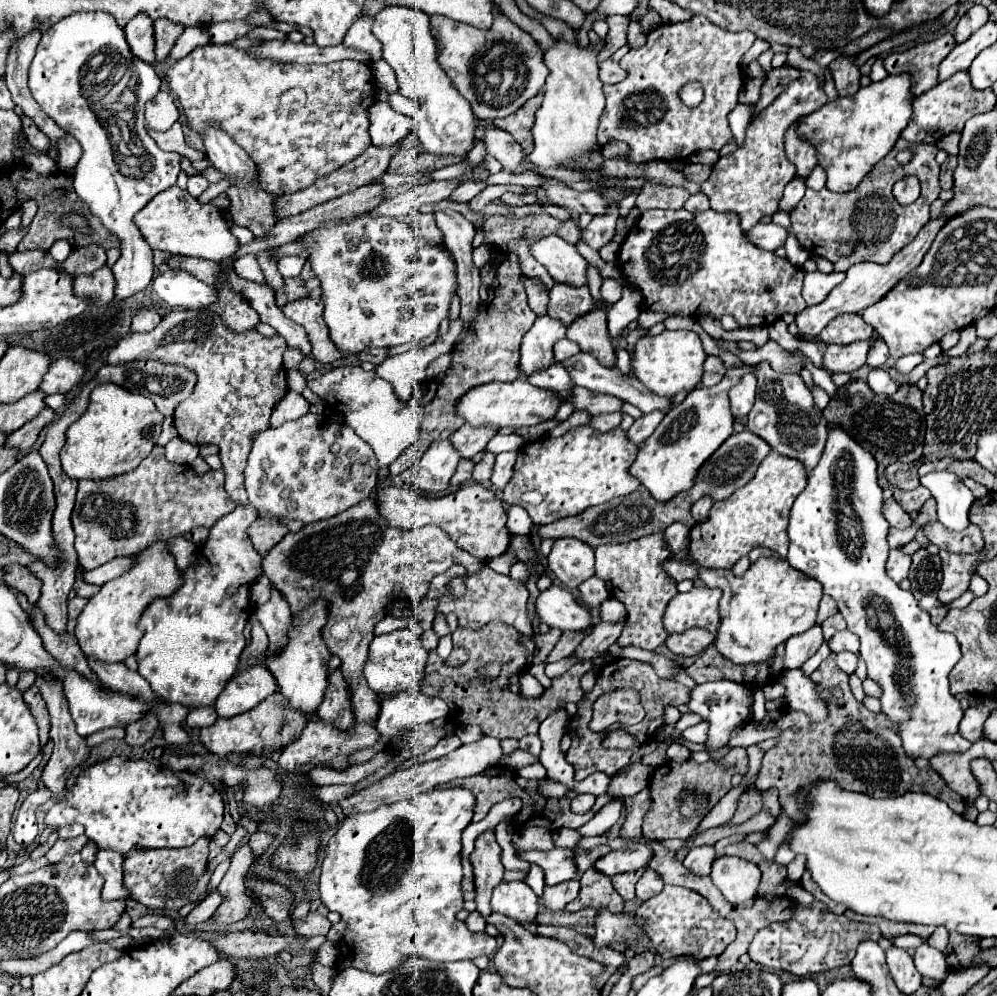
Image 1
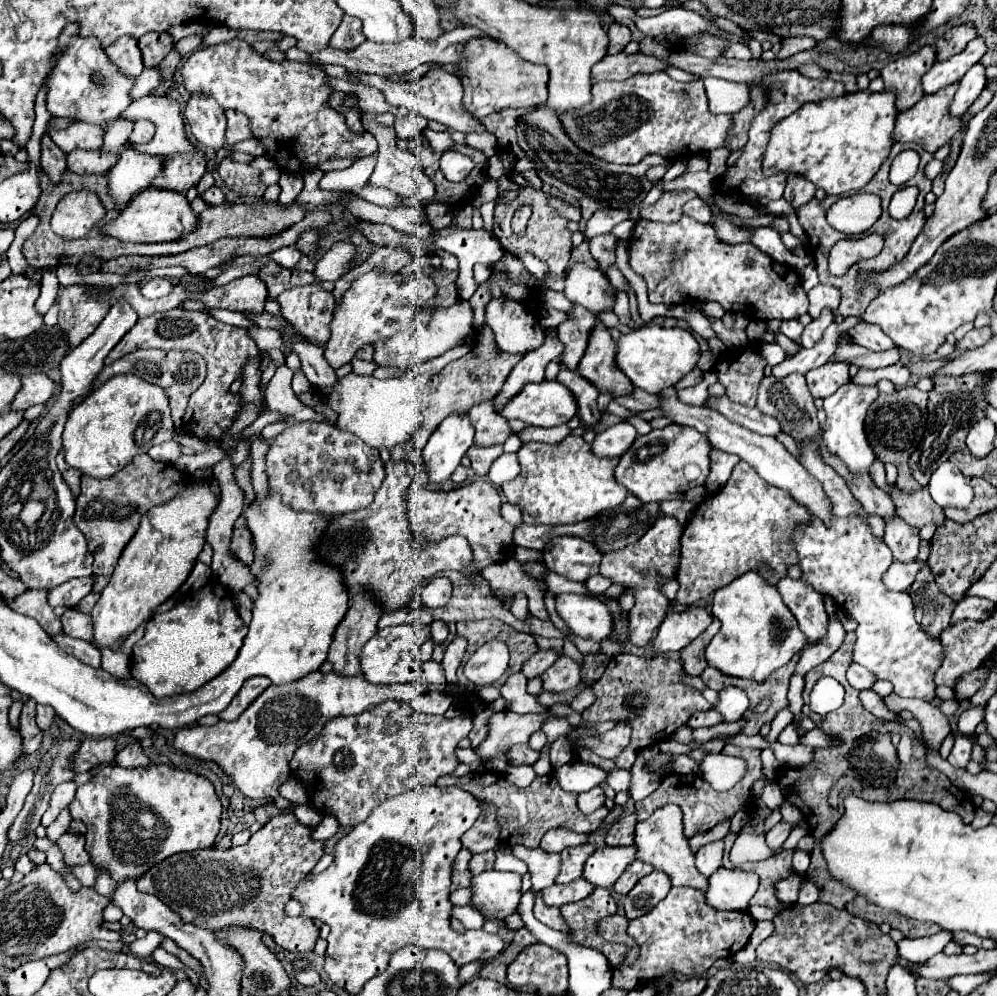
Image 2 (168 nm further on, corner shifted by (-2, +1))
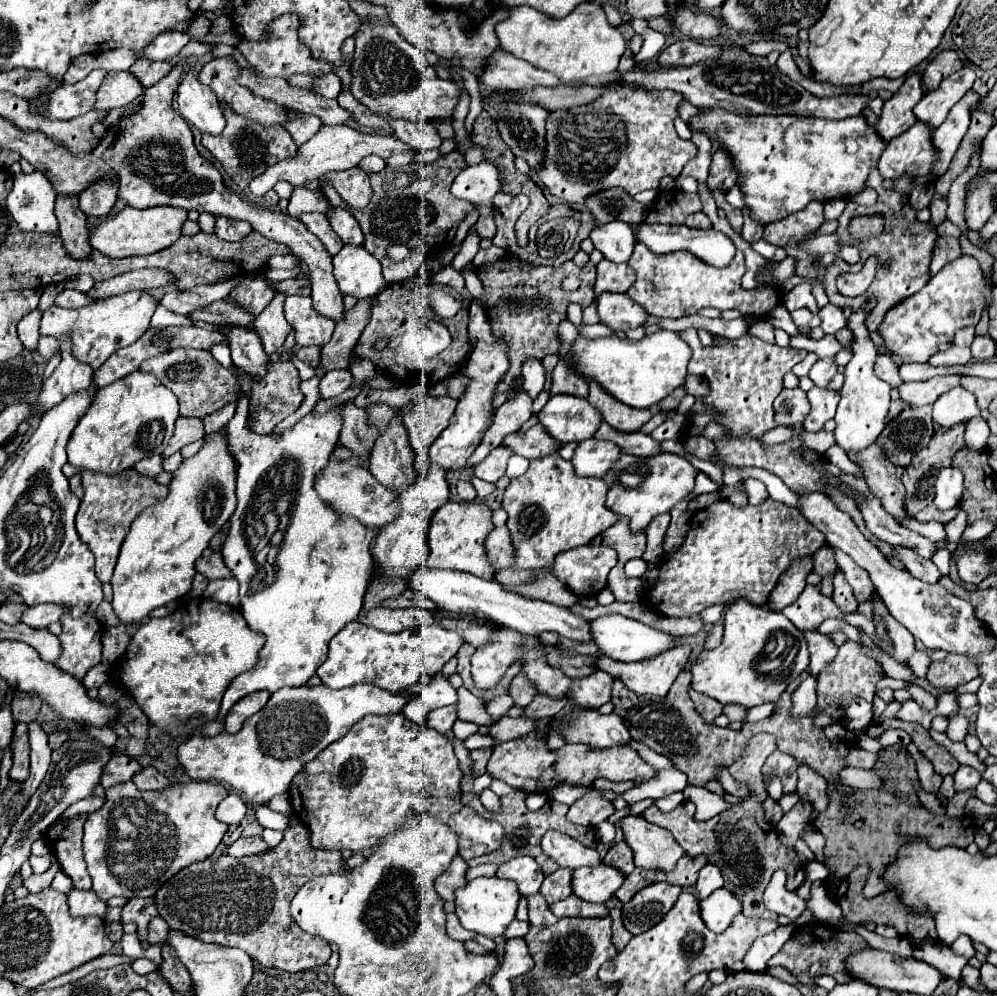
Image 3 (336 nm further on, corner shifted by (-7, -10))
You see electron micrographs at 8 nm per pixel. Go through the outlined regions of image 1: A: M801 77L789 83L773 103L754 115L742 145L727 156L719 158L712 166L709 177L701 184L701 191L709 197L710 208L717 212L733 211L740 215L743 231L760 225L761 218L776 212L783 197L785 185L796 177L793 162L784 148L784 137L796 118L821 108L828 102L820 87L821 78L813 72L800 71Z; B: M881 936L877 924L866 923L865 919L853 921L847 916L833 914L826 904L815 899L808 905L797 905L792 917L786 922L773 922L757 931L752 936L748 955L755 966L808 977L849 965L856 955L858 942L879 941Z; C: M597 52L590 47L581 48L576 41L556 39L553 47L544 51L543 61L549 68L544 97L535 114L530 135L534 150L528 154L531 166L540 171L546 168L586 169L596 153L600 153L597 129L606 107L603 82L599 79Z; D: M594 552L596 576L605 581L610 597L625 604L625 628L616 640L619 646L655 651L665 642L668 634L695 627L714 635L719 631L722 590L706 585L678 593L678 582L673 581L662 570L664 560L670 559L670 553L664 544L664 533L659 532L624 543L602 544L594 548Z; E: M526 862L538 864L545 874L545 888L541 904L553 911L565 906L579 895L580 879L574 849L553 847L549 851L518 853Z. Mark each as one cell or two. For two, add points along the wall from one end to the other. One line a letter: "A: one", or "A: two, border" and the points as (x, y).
A: one
B: one
C: one
D: two, border (678, 593), (667, 604), (662, 618), (662, 624), (668, 633)
E: two, border (578, 878), (562, 881), (546, 886)

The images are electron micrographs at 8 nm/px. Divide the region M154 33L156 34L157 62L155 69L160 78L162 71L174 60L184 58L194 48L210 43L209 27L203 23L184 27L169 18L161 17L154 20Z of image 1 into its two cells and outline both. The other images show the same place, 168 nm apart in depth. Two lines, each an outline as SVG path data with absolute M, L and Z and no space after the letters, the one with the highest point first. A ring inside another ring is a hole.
M161 17L154 20L154 33L156 34L156 62L163 61L169 54L172 54L177 39L185 31L182 24L173 22L169 18Z
M201 23L194 26L186 26L180 39L177 39L177 43L176 46L173 47L172 54L169 54L169 56L163 59L163 61L155 64L158 77L162 77L162 71L168 68L174 60L184 58L184 56L189 55L194 48L205 46L207 43L210 43L210 30L208 25L203 25L203 23Z

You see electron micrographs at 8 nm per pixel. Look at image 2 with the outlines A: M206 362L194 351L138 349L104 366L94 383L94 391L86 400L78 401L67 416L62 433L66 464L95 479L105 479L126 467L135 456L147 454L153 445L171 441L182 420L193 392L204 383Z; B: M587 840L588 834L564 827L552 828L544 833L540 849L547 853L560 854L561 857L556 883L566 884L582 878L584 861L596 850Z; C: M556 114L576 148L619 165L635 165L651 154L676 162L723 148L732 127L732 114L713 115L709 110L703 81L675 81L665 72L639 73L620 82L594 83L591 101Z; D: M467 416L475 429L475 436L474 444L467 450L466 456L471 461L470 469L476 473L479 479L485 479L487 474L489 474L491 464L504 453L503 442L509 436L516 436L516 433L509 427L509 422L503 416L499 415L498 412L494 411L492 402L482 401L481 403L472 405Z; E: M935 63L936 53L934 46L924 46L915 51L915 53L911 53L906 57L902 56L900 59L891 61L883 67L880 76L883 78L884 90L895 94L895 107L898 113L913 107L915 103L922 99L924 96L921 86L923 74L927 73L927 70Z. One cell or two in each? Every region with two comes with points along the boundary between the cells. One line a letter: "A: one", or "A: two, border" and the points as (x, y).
A: two, border (94, 388), (110, 376), (129, 371), (156, 383), (168, 396), (171, 419), (176, 428)
B: two, border (587, 842), (565, 848), (560, 854)
C: one
D: two, border (473, 444), (482, 446), (493, 443), (501, 444)
E: one

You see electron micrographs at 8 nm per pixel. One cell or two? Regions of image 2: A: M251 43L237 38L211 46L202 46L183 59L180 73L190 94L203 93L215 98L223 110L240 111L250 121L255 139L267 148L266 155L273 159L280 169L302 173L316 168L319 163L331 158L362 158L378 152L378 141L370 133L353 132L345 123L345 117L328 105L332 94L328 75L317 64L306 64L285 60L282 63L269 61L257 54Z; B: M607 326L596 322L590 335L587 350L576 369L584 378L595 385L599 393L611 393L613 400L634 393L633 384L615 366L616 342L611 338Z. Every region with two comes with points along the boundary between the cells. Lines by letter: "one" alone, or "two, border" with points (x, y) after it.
A: one
B: one

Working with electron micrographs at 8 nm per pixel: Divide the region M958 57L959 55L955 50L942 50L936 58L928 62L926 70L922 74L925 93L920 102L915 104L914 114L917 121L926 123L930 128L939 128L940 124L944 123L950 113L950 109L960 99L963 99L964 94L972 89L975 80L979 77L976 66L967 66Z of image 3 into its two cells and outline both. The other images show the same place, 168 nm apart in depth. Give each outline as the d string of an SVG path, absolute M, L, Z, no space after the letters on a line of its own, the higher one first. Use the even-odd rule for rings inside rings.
M942 50L936 58L930 60L922 74L924 91L931 91L938 88L942 80L961 70L965 66L964 62L958 58L955 50Z
M965 65L942 80L935 90L925 91L920 102L915 104L914 114L917 121L926 123L933 129L939 128L948 117L950 109L972 89L978 77L976 66Z

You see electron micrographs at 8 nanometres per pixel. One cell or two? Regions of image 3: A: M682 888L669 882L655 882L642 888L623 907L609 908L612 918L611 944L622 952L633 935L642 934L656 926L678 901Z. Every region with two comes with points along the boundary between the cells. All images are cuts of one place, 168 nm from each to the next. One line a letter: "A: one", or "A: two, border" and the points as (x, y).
A: two, border (621, 909), (622, 923), (632, 935)

